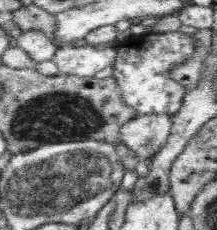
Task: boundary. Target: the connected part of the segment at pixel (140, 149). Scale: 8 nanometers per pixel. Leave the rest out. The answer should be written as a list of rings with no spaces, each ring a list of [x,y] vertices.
[[[139,114],[122,126],[122,143],[145,161],[162,148],[172,126],[173,118],[168,114]]]

